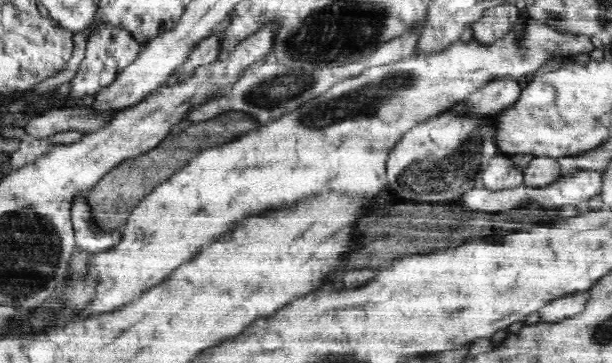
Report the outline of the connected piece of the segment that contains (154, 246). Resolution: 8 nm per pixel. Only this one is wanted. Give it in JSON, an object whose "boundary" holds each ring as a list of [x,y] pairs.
{"boundary":[[[527,17],[525,19],[527,26],[525,26],[525,36],[521,42],[517,42],[515,34],[506,33],[502,38],[495,39],[491,43],[480,42],[479,39],[472,39],[468,42],[457,40],[453,42],[442,51],[431,52],[430,54],[419,54],[411,57],[402,59],[391,64],[374,66],[369,69],[365,69],[360,75],[355,77],[349,77],[342,79],[341,82],[334,84],[329,90],[318,95],[317,98],[307,99],[301,104],[301,106],[295,108],[295,110],[286,111],[285,114],[279,115],[277,119],[265,124],[259,124],[255,129],[246,132],[244,135],[235,138],[233,141],[223,142],[213,148],[209,147],[202,150],[193,157],[184,167],[181,167],[176,173],[170,175],[165,181],[158,183],[156,187],[149,194],[145,195],[145,198],[141,199],[136,207],[133,207],[133,212],[126,219],[126,223],[121,228],[121,242],[116,245],[113,249],[106,250],[105,252],[97,253],[96,262],[98,264],[98,270],[100,270],[100,281],[101,281],[101,292],[100,295],[94,301],[93,306],[89,306],[85,309],[82,314],[82,318],[87,317],[91,314],[103,314],[103,312],[111,312],[116,308],[123,307],[133,300],[137,300],[141,294],[153,289],[153,286],[161,284],[167,280],[171,274],[175,273],[177,269],[184,265],[190,264],[200,256],[204,247],[209,245],[215,245],[217,238],[226,238],[230,233],[233,233],[247,218],[263,216],[265,212],[271,212],[271,210],[281,210],[281,208],[291,208],[293,204],[301,202],[301,198],[311,196],[311,194],[327,194],[327,192],[335,192],[335,194],[345,193],[347,196],[371,198],[377,196],[381,191],[385,190],[388,186],[388,175],[387,175],[387,160],[388,154],[391,153],[392,148],[401,140],[401,137],[410,129],[413,128],[420,119],[426,117],[432,117],[433,115],[439,115],[443,111],[447,111],[451,105],[458,104],[469,98],[477,89],[480,89],[483,85],[487,84],[493,79],[499,79],[499,76],[506,76],[507,78],[513,78],[520,80],[529,78],[529,72],[535,72],[537,68],[541,68],[547,58],[551,56],[561,56],[561,54],[570,54],[572,57],[577,54],[589,54],[594,46],[591,43],[590,37],[585,36],[573,36],[571,34],[563,34],[563,31],[556,30],[556,28],[549,27],[549,24],[541,23],[539,19]]]}

